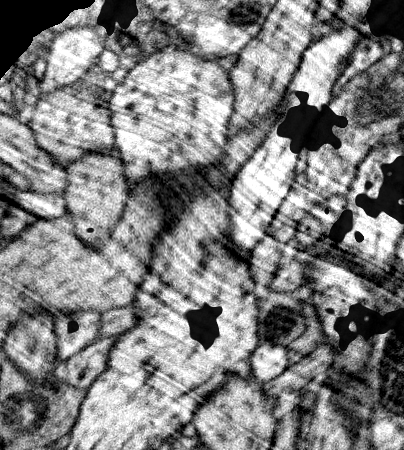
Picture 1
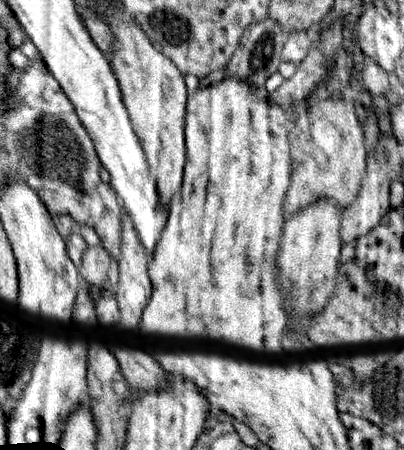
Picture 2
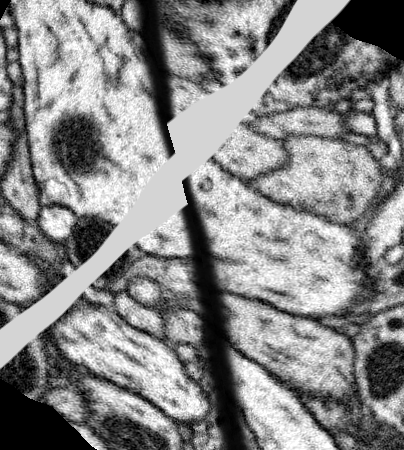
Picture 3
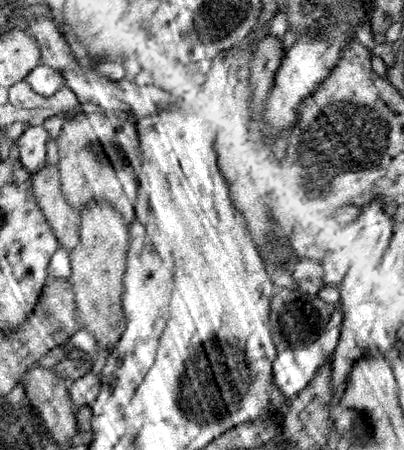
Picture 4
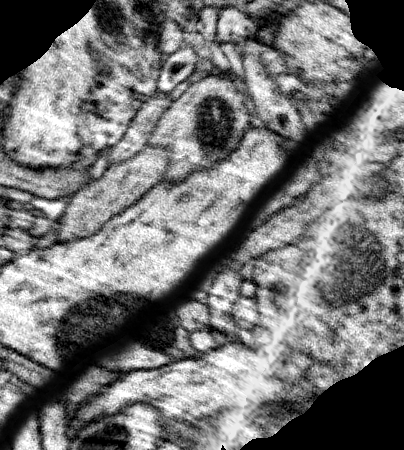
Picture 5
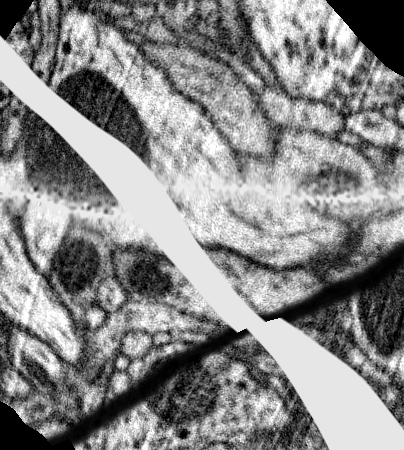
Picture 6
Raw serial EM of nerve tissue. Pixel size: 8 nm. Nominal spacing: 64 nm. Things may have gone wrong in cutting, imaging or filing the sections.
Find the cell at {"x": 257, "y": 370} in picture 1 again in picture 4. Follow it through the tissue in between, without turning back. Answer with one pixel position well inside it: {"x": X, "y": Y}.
{"x": 293, "y": 372}

